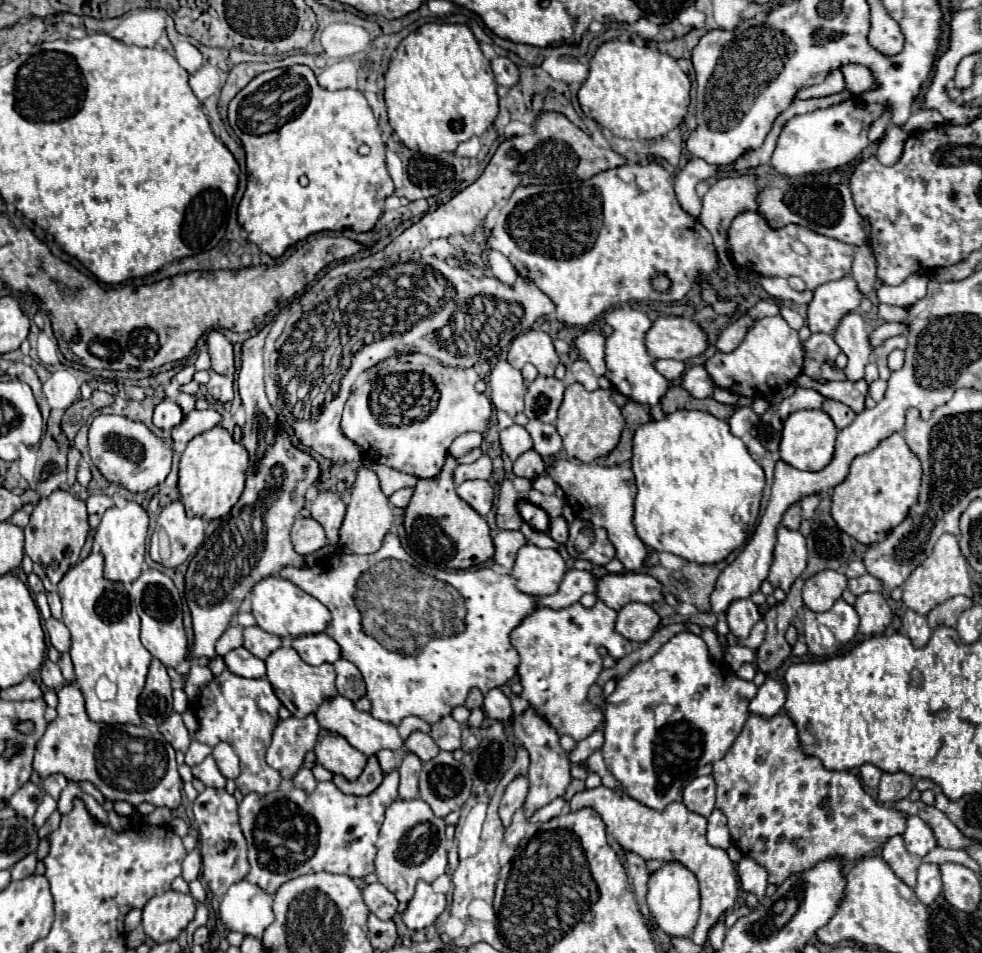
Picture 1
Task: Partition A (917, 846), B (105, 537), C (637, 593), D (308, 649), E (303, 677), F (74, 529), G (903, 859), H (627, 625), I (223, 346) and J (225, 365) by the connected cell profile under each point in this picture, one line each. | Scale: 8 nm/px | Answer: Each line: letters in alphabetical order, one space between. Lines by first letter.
A
B
C
D
E
F
G
H
I J

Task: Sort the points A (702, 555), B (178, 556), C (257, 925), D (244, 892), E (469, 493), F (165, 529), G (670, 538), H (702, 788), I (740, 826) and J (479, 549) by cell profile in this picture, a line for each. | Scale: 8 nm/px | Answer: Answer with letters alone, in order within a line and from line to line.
A G
B F
C D
E
H
I
J

